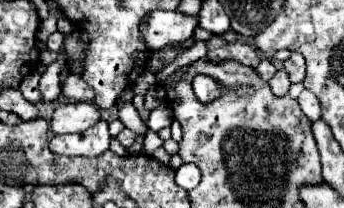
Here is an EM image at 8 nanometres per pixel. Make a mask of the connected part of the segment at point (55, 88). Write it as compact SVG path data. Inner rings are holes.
M64 48L58 50L58 60L46 66L46 72L40 78L40 92L44 100L56 100L60 96L60 70L64 68Z

